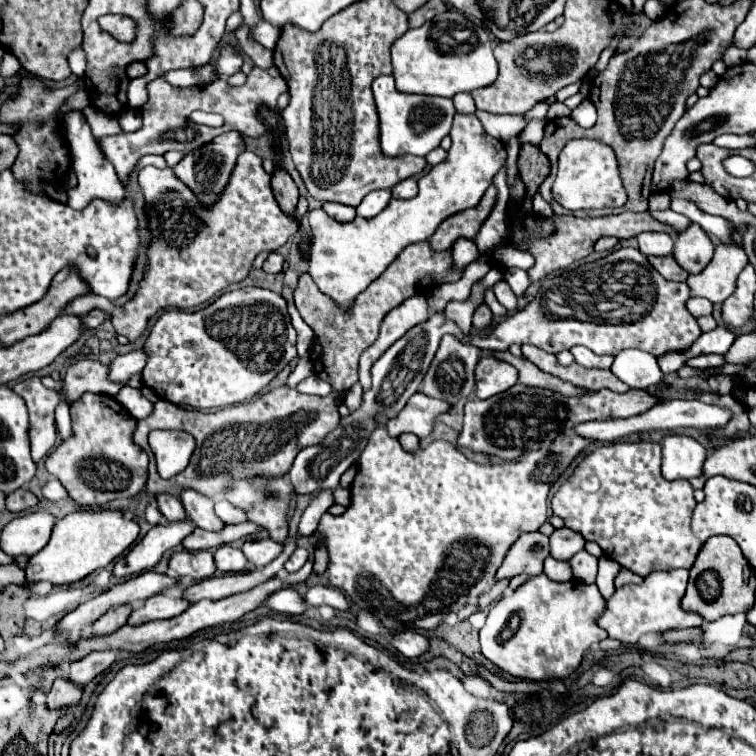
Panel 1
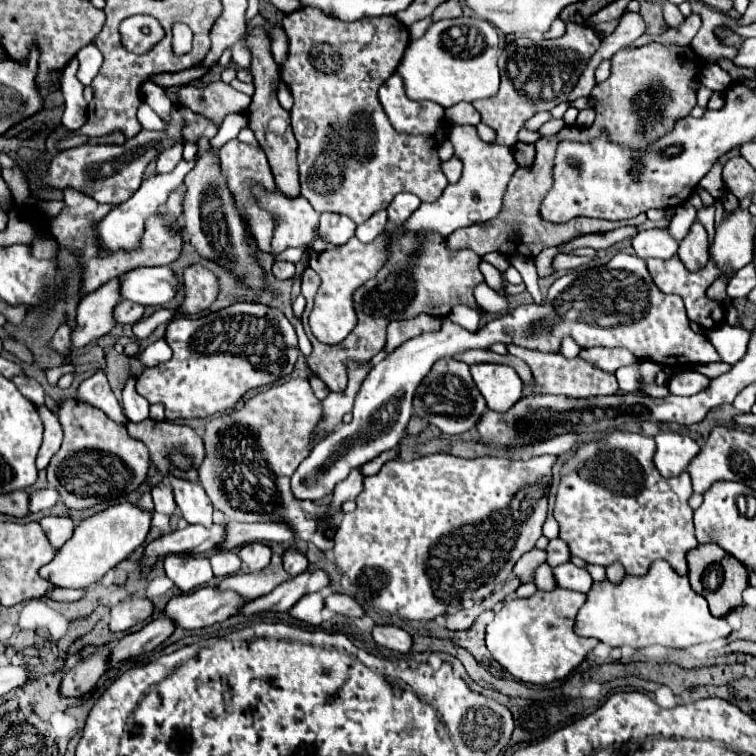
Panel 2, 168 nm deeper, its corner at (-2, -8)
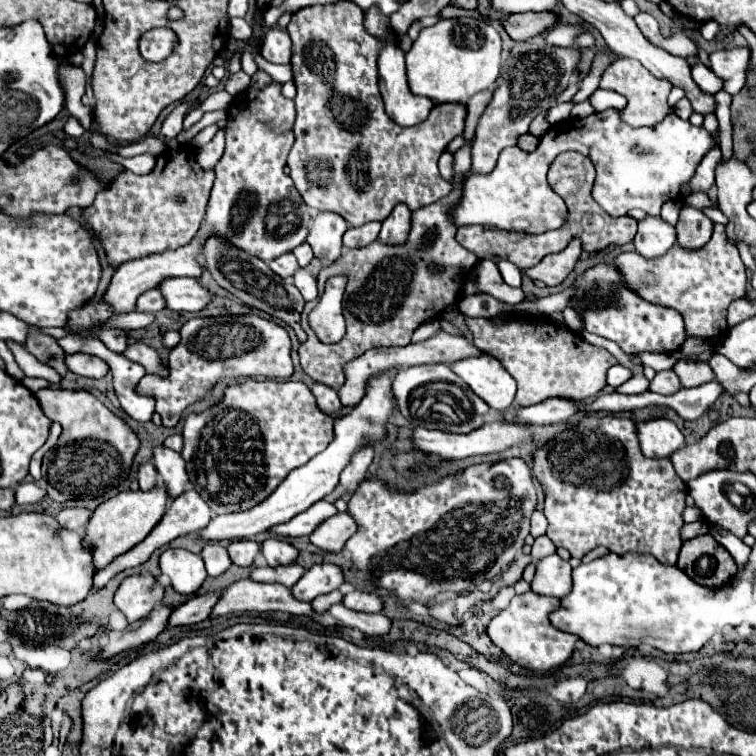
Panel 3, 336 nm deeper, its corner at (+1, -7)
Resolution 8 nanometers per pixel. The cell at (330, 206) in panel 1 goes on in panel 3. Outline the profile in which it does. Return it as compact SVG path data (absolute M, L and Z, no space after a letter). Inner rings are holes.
M318 213L308 235L314 257L328 263L336 261L342 253L342 235L346 229L348 223L338 213Z

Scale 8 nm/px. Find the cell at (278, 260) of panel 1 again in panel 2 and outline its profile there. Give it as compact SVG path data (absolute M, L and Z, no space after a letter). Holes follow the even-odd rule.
M275 262L271 272L277 280L289 280L295 276L295 264L293 262Z

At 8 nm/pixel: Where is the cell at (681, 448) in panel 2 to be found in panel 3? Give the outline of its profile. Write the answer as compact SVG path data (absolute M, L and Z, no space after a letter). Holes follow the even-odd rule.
M666 417L636 423L636 429L640 449L646 457L670 457L684 445L684 435L674 425L674 421Z

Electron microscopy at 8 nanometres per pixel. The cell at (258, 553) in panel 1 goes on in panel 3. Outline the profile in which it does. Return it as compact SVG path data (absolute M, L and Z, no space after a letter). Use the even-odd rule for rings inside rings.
M252 539L230 541L230 545L228 545L228 555L230 555L232 563L238 567L250 567L258 553L260 553L260 545Z

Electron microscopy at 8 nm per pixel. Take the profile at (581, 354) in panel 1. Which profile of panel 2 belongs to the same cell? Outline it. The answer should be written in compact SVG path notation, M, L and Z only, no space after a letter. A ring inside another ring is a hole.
M587 348L587 350L581 350L579 358L611 374L621 366L637 362L637 358L623 348Z

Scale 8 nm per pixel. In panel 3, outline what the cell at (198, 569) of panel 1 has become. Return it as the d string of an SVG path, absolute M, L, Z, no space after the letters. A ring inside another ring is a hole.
M166 549L160 557L160 569L170 577L172 587L182 595L190 595L200 589L206 579L202 557L186 549Z

